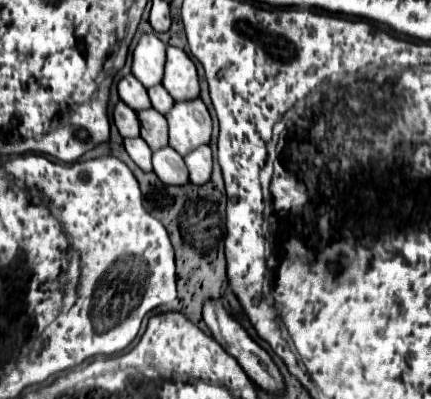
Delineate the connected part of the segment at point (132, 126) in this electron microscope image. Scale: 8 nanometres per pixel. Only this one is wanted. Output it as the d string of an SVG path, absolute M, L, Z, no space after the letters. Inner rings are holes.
M118 101L114 107L114 123L122 137L136 137L140 133L138 117L124 101Z

